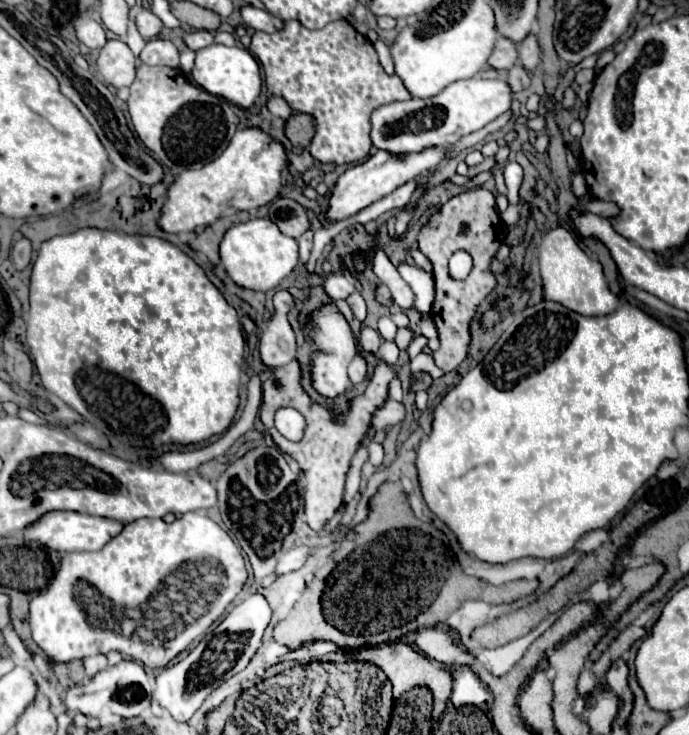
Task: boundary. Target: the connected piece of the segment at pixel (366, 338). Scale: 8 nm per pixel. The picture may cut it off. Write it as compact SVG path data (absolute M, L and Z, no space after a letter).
M362 326L362 332L360 332L360 344L362 344L362 348L366 350L366 352L370 352L370 354L376 354L378 352L378 348L380 348L380 334L374 330L374 328L370 328L370 326Z

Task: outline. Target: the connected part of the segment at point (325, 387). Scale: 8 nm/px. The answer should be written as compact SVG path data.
M326 304L322 308L318 308L312 318L312 322L308 324L308 330L310 332L310 338L312 342L320 348L320 352L314 356L314 368L312 368L312 384L314 388L328 396L328 398L334 398L338 394L342 394L344 390L348 390L348 374L346 374L346 366L348 362L356 356L356 348L354 348L354 336L352 336L352 330L350 330L350 324L346 322L346 318L342 316L342 312L336 308L336 304Z

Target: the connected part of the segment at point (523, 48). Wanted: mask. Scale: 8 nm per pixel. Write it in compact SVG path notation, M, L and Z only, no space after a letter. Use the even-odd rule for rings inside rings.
M528 34L520 44L518 44L518 52L520 52L520 62L524 68L534 70L536 64L540 62L540 46L536 42L536 38L532 34Z

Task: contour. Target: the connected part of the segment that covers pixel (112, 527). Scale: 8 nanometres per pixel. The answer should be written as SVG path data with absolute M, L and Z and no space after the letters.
M56 510L56 512L46 512L44 516L40 516L40 520L36 520L36 524L28 524L28 528L24 528L22 536L24 536L24 540L40 542L42 546L46 546L50 550L84 552L84 550L100 550L110 538L120 534L120 530L122 530L122 524L116 520L96 518L90 514L80 514L80 512Z

